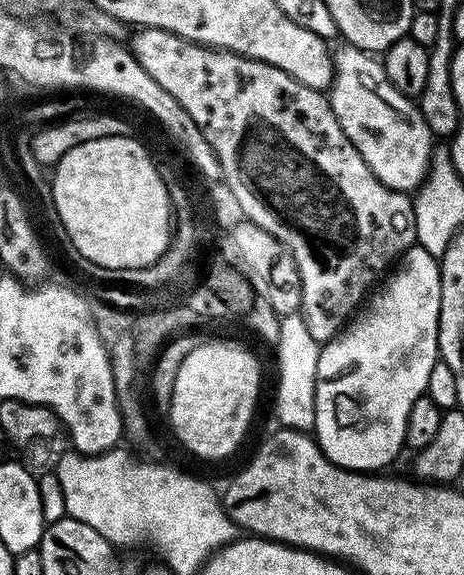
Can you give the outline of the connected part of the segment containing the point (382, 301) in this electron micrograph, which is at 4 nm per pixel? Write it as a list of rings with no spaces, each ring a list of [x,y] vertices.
[[[412,247],[407,250],[402,264],[394,270],[395,274],[392,272],[370,294],[369,300],[362,306],[358,316],[336,337],[331,338],[320,348],[317,359],[313,436],[330,461],[336,463],[355,461],[354,468],[359,471],[386,470],[383,468],[399,452],[404,452],[409,407],[413,407],[413,403],[417,403],[417,399],[426,394],[429,371],[433,371],[435,362],[440,360],[441,279],[439,278],[439,261],[433,255],[429,255],[429,251]]]

